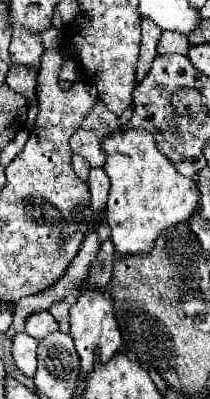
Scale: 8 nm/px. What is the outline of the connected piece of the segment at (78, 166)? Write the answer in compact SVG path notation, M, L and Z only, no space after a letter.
M73 154L73 170L83 182L87 182L87 178L89 178L89 168L91 166L87 164L87 160L81 154Z

